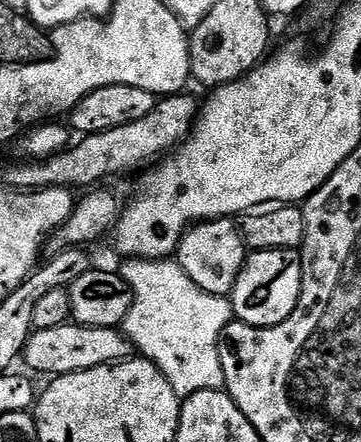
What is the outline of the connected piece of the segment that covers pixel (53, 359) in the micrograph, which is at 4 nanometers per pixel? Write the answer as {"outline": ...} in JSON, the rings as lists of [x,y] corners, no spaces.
{"outline":[[[68,324],[61,328],[45,328],[32,333],[31,339],[23,349],[21,358],[31,370],[46,376],[72,374],[98,366],[110,366],[126,362],[132,357],[133,347],[126,334],[119,328],[93,328]]]}

